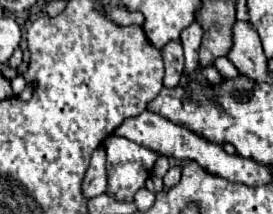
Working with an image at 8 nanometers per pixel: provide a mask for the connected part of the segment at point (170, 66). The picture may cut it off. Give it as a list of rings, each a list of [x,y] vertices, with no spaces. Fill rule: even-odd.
[[[168,43],[168,45],[162,49],[162,57],[164,57],[164,67],[166,67],[164,85],[166,85],[166,87],[176,87],[176,85],[180,83],[182,69],[184,69],[182,45],[180,45],[180,43]]]

